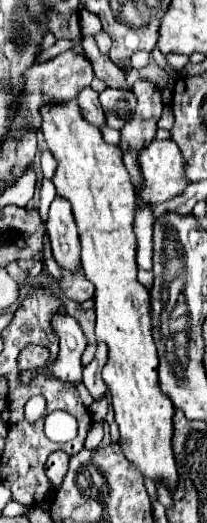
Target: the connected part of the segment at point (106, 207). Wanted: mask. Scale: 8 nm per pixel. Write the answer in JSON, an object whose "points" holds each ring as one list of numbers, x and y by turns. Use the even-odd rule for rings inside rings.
{"points":[[75,99,65,105,43,107,41,115,41,131,49,151,59,161,53,183,57,195,71,203,81,239,83,271,95,285,95,333,97,341,109,347,103,381,113,399,115,421,121,431,119,445,125,457,135,463,145,477,161,479,165,487,173,491,177,485,177,469,171,451,175,409,169,397,159,389,159,359,151,337,149,291,137,281,137,237,133,231,137,197,131,177,123,165,119,147,103,141,99,129,81,117]]}

